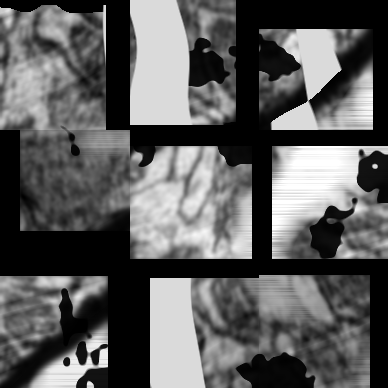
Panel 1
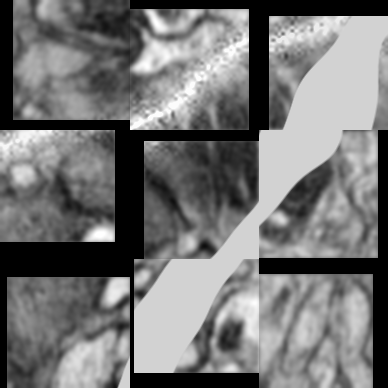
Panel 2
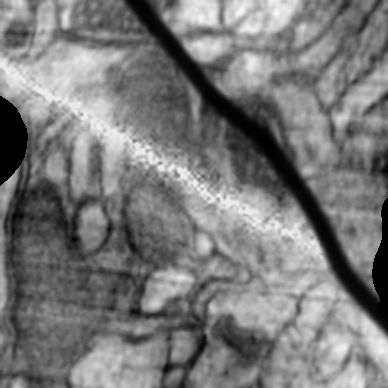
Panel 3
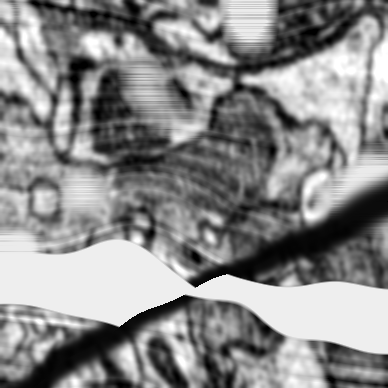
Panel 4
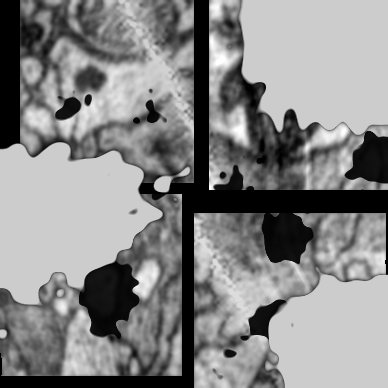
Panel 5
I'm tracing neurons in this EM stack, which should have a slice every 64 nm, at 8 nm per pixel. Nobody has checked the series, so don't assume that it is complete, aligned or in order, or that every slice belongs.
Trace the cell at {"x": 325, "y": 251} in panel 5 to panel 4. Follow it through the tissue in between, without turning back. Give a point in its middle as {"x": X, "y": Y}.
{"x": 44, "y": 201}

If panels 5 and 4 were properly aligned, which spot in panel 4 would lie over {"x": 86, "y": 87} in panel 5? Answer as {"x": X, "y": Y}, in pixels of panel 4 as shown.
{"x": 341, "y": 79}

